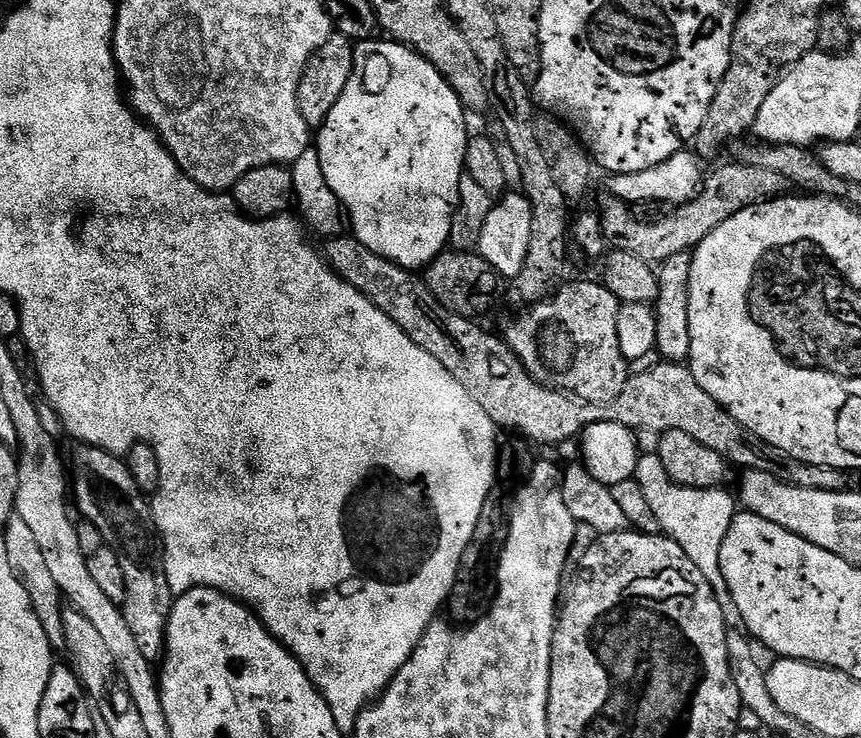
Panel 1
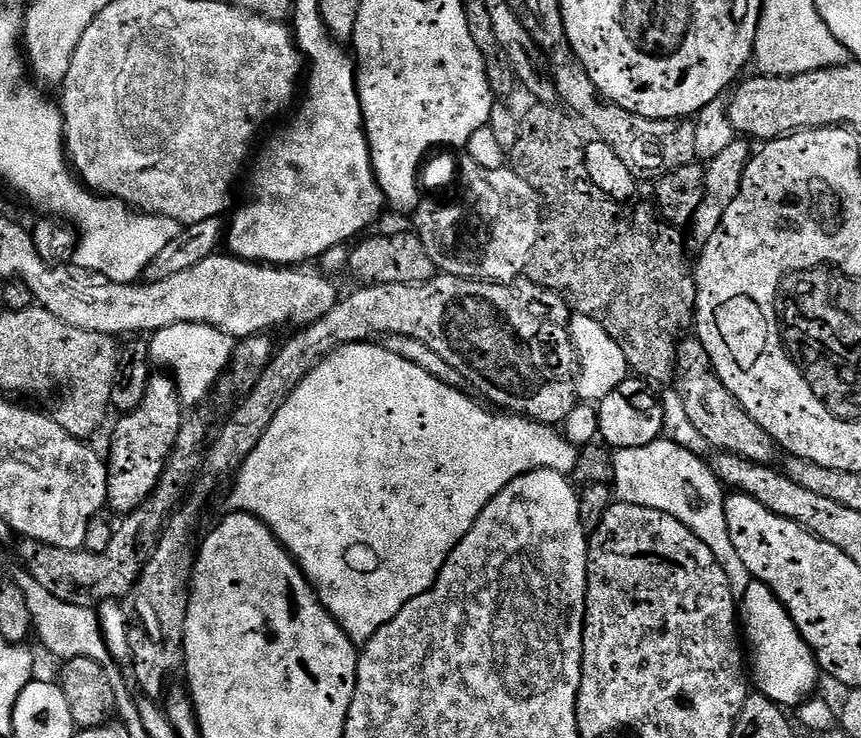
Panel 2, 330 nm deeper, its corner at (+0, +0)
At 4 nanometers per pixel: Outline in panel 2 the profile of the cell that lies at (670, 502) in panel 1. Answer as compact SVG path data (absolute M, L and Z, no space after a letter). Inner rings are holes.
M661 438L646 446L619 449L614 455L614 476L614 496L617 501L646 506L650 510L662 510L678 518L678 522L685 524L694 535L702 538L702 542L706 542L706 546L710 546L714 558L722 570L726 570L726 578L730 578L732 593L737 598L744 597L746 586L750 586L753 578L742 558L738 558L734 542L730 542L724 509L725 489L701 457Z

